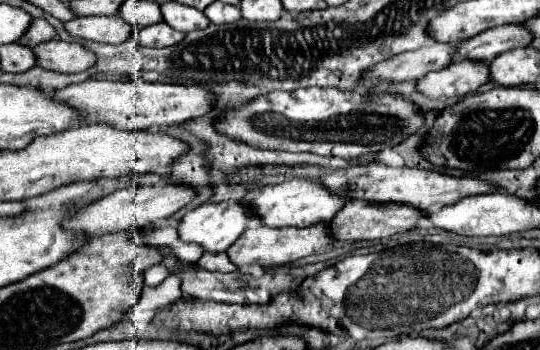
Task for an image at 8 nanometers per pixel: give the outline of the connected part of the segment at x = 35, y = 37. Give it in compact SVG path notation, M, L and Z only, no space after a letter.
M37 18L37 20L31 22L29 30L23 34L23 38L21 38L19 42L25 44L25 46L29 46L29 48L35 48L37 44L41 44L41 42L49 42L49 40L53 40L55 36L57 36L55 28L53 28L47 20Z

